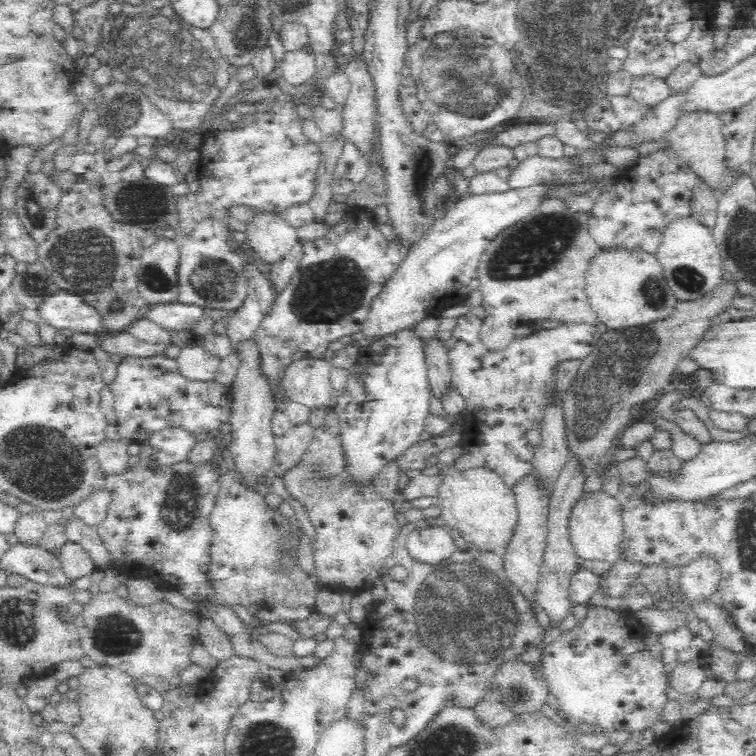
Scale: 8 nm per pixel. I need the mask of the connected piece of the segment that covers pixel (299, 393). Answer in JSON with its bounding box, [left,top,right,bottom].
[278,359,335,410]

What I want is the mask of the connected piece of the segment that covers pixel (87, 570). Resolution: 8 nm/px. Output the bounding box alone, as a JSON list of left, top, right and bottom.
[56,542,97,582]

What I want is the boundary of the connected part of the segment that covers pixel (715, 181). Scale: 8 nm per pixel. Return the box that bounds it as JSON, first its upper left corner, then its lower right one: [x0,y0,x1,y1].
[662,109,739,188]

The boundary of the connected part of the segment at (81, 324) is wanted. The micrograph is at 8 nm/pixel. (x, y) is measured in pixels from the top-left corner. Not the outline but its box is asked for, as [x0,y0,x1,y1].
[36,289,101,333]

